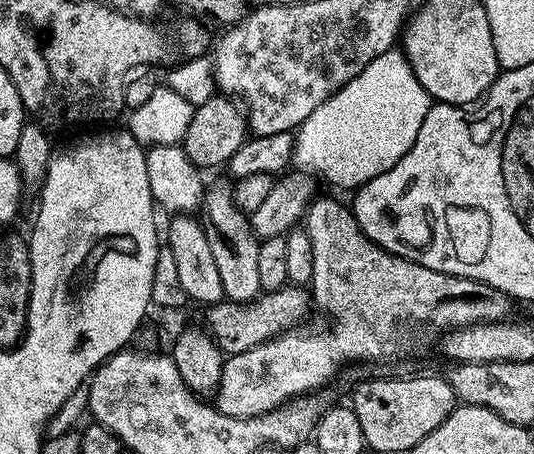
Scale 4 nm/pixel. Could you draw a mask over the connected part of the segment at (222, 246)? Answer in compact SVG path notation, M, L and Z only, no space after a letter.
M228 180L217 181L206 188L204 213L208 225L205 231L207 243L211 243L211 255L219 270L219 280L223 282L224 300L254 301L263 292L259 283L259 239L253 234L250 218L235 203L233 187Z

